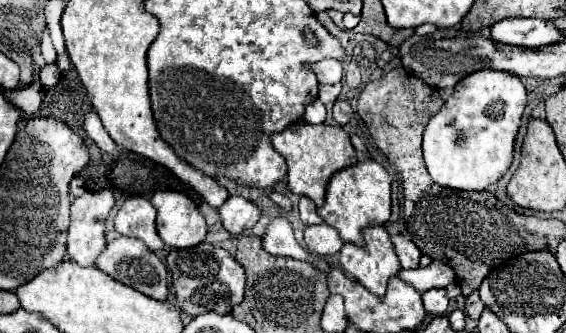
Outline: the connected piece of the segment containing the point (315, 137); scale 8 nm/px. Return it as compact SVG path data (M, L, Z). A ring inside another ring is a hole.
M293 124L285 132L277 132L271 136L275 150L285 158L287 162L287 184L293 194L311 198L317 206L323 206L325 202L325 190L331 180L331 176L343 168L349 168L357 164L357 152L351 144L349 134L341 126L329 126L329 124Z

